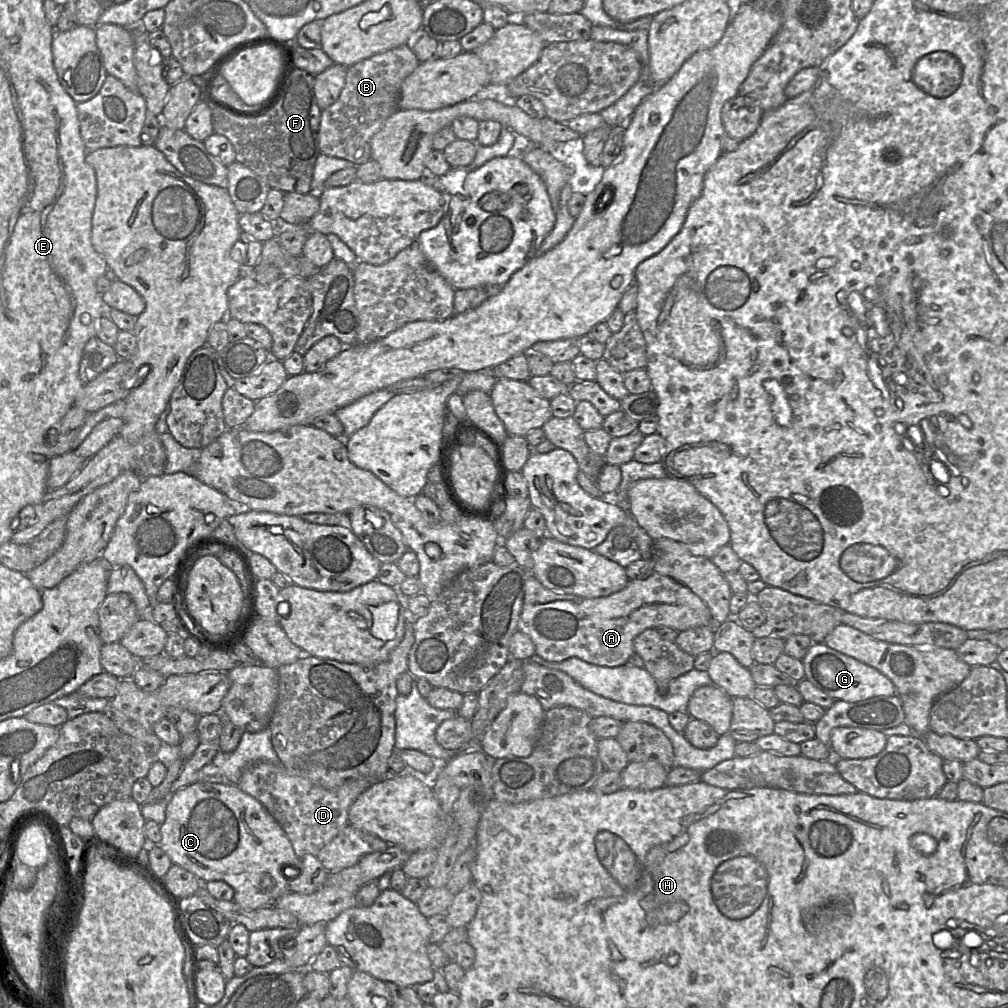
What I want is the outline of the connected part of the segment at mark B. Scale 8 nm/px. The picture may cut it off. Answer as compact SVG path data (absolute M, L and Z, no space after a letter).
M403 44L349 66L339 98L321 112L321 153L347 160L355 166L368 162L371 159L371 138L385 121L399 110L401 85L419 64L420 61L413 50Z

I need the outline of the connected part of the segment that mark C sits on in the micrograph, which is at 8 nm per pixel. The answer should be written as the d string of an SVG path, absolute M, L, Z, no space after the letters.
M193 782L174 793L165 815L165 822L160 826L162 839L159 846L172 863L205 882L225 882L234 890L233 901L243 909L255 910L273 906L280 896L291 892L289 881L299 875L301 858L295 854L285 831L269 811L238 785L228 782Z

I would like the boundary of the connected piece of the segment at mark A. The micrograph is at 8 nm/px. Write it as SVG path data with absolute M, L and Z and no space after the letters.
M654 572L647 579L629 581L622 590L616 593L613 593L609 596L599 597L599 598L587 598L587 599L577 596L577 595L573 595L573 594L557 594L553 592L552 590L546 588L544 585L542 585L542 583L539 582L537 578L529 574L524 584L523 609L522 609L522 612L518 621L518 631L521 631L527 634L532 639L535 645L535 650L536 650L535 654L542 657L543 659L547 661L560 662L571 657L576 657L583 661L586 661L588 663L592 663L595 665L616 667L616 666L621 666L621 665L625 665L628 663L629 658L634 653L634 648L633 648L634 639L646 629L669 627L669 628L672 628L673 630L676 630L677 632L681 632L681 631L694 628L694 627L699 627L699 626L714 627L715 629L715 625L719 625L719 624L713 623L713 618L712 618L709 608L696 594L694 594L689 588L687 588L683 584L667 576L660 575L656 572Z

